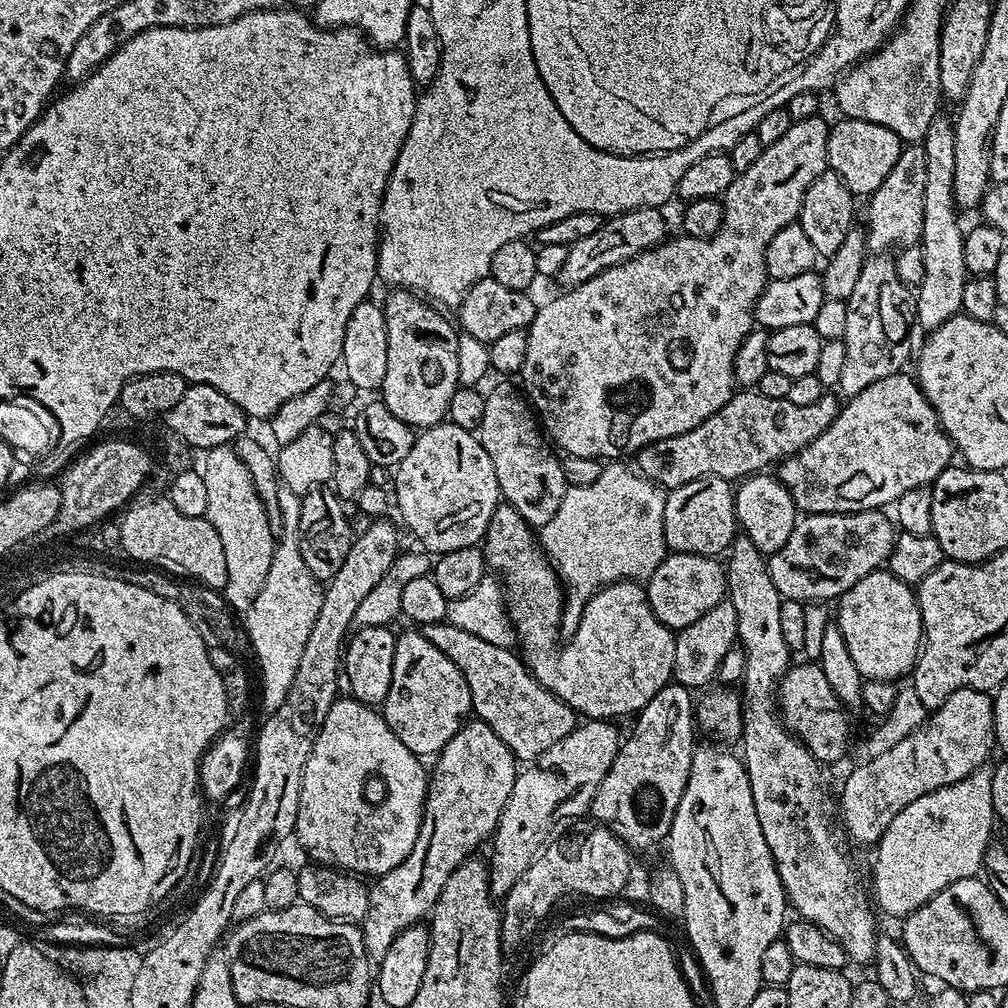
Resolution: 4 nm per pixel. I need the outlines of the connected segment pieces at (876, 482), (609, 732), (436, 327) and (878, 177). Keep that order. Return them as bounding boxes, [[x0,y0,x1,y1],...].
[[778,371,954,513],[487,719,622,898],[378,288,461,430],[828,118,901,198]]

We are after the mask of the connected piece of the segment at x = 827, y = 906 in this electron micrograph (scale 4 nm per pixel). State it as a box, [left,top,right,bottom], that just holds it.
[726,534,878,965]

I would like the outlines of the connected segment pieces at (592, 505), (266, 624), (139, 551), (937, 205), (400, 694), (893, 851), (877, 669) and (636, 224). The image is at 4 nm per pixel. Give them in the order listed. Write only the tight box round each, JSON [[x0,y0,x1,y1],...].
[[538,463,665,637],[242,486,324,713],[118,498,227,590],[915,114,969,330],[382,631,472,758],[871,763,997,918],[834,570,924,681],[554,208,669,289]]

